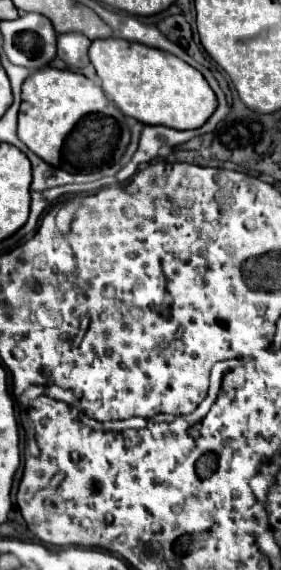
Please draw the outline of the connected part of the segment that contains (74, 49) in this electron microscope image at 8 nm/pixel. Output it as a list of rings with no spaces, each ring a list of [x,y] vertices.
[[[64,33],[58,35],[58,57],[74,69],[82,69],[86,67],[88,61],[88,47],[90,47],[90,39],[86,39],[80,33]]]

